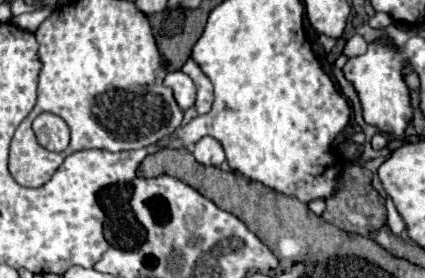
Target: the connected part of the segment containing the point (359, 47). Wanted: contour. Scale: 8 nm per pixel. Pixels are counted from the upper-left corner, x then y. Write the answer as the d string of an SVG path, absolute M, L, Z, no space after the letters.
M353 36L351 40L347 40L347 46L345 46L345 54L351 58L351 56L359 56L363 54L367 48L367 42L361 38L361 36Z

